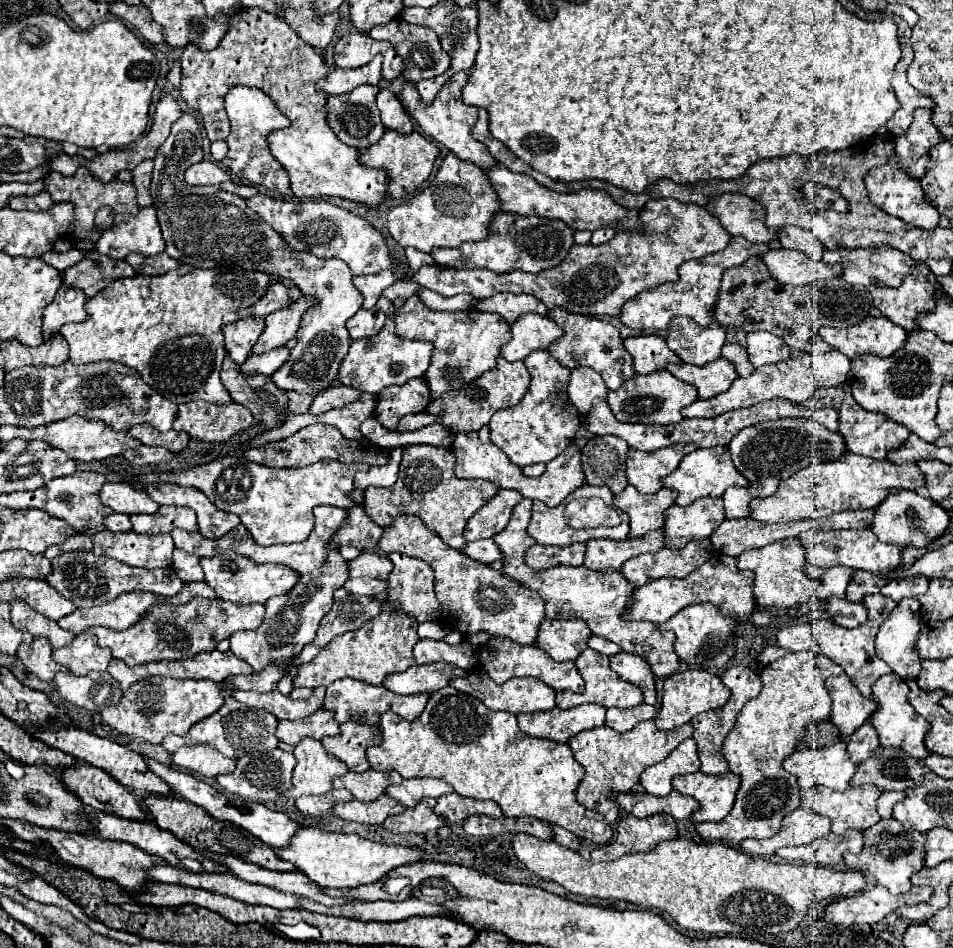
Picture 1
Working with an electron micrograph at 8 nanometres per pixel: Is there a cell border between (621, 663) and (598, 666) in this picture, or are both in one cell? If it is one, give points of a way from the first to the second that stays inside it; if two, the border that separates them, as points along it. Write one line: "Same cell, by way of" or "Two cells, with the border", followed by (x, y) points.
Two cells, with the border (609, 658), (610, 668), (622, 680), (635, 684), (640, 688), (643, 703)

